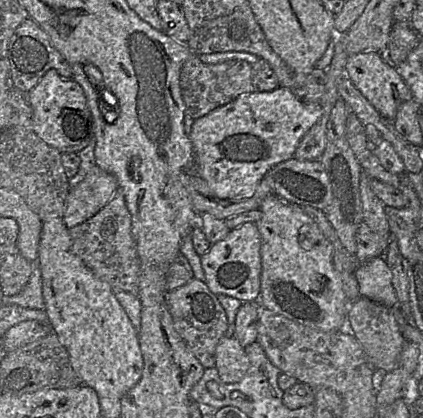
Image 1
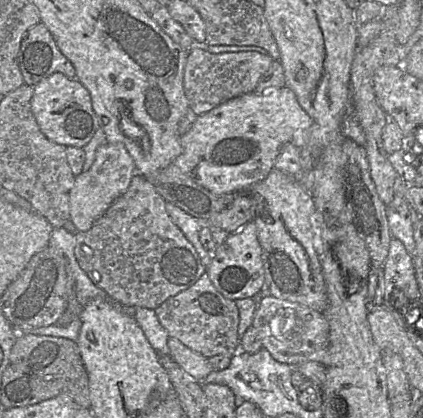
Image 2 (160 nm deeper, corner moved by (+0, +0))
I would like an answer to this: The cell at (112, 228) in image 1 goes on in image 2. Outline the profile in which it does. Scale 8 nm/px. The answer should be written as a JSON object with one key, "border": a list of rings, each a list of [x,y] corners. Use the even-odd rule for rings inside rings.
{"border":[[[140,174],[132,177],[127,190],[88,231],[74,235],[74,255],[79,267],[94,285],[124,307],[155,310],[207,271],[194,246],[168,215],[164,199]]]}

